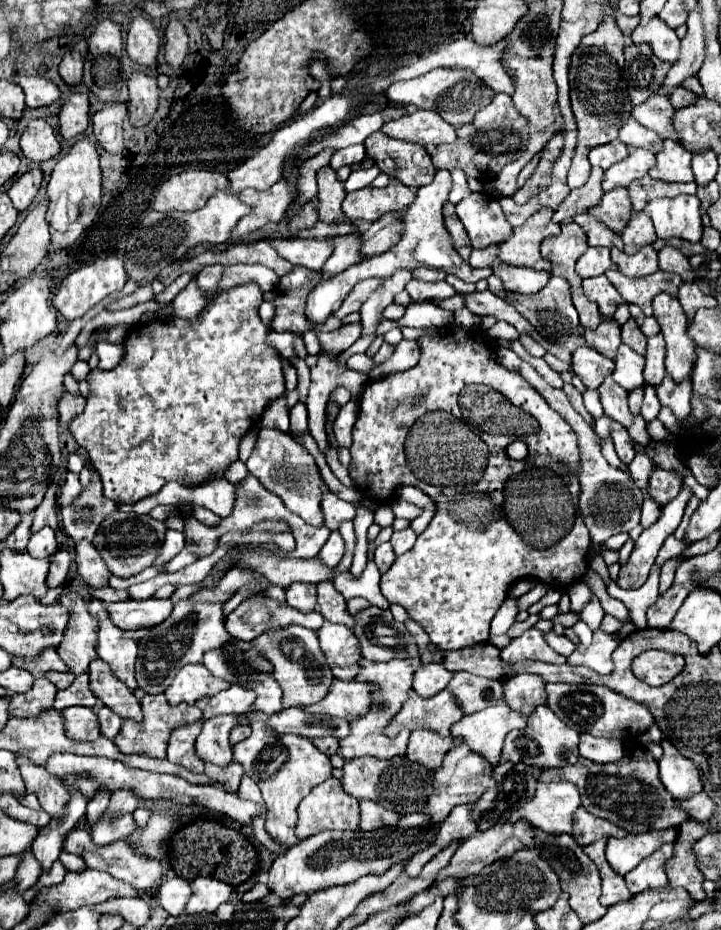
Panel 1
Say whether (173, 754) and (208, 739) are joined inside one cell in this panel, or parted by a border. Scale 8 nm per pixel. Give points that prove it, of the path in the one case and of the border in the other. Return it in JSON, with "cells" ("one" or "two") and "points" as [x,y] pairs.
{"cells":"two","points":[[204,720],[203,729],[201,730],[201,733],[198,735],[198,738],[195,742],[195,750],[196,755],[200,757],[202,761],[205,762]]}

